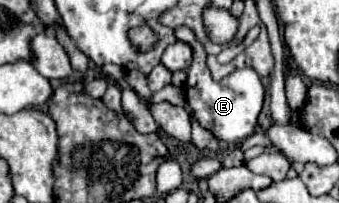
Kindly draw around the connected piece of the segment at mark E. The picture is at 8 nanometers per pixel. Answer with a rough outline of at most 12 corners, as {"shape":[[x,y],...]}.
{"shape":[[189,27],[175,35],[193,49],[187,103],[221,141],[253,133],[263,107],[259,75],[233,71],[215,83],[205,47]]}

